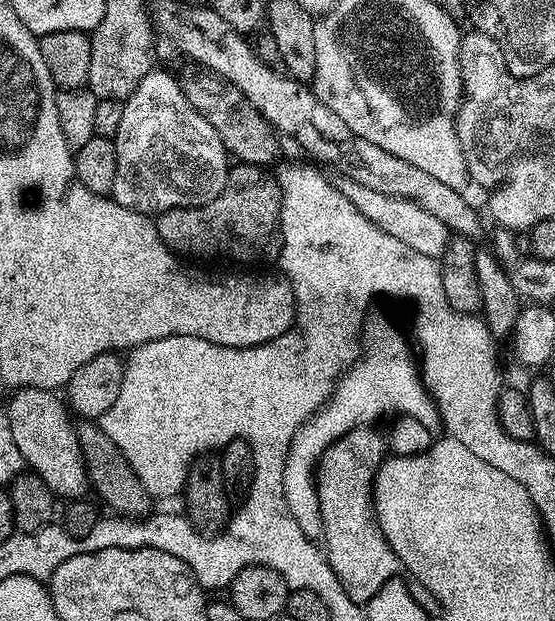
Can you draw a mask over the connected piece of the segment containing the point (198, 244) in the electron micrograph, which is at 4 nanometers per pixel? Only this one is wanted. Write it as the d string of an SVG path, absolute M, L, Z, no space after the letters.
M237 163L229 170L229 181L225 184L225 189L215 199L211 199L202 205L184 205L183 207L175 207L168 209L162 213L156 214L155 224L159 231L159 239L182 259L190 259L189 257L226 257L229 261L238 261L238 266L241 267L257 267L260 261L273 261L276 262L281 256L281 195L282 188L279 184L278 178L273 177L262 166L259 165L246 165L244 163Z

